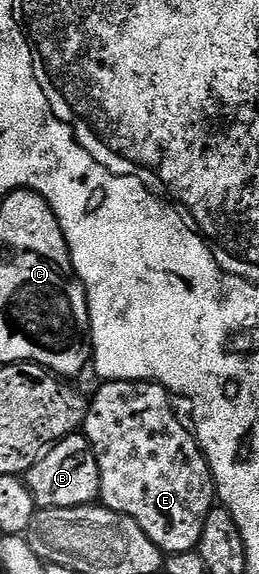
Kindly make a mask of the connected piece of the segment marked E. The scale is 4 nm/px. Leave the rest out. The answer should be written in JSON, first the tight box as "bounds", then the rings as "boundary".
{"bounds":[83,380,215,554],"boundary":[[[107,380],[100,385],[98,390],[89,400],[89,409],[85,415],[83,434],[89,439],[89,444],[93,447],[93,453],[97,456],[99,470],[101,471],[101,495],[100,503],[106,508],[121,512],[125,516],[130,516],[140,528],[145,530],[147,538],[155,542],[155,546],[165,554],[176,554],[179,552],[192,552],[201,543],[203,526],[207,522],[210,510],[215,507],[215,485],[213,483],[213,471],[209,468],[209,463],[201,450],[197,437],[191,431],[190,425],[185,424],[177,417],[177,412],[173,409],[174,397],[169,389],[161,384],[146,382],[143,380]]]}

